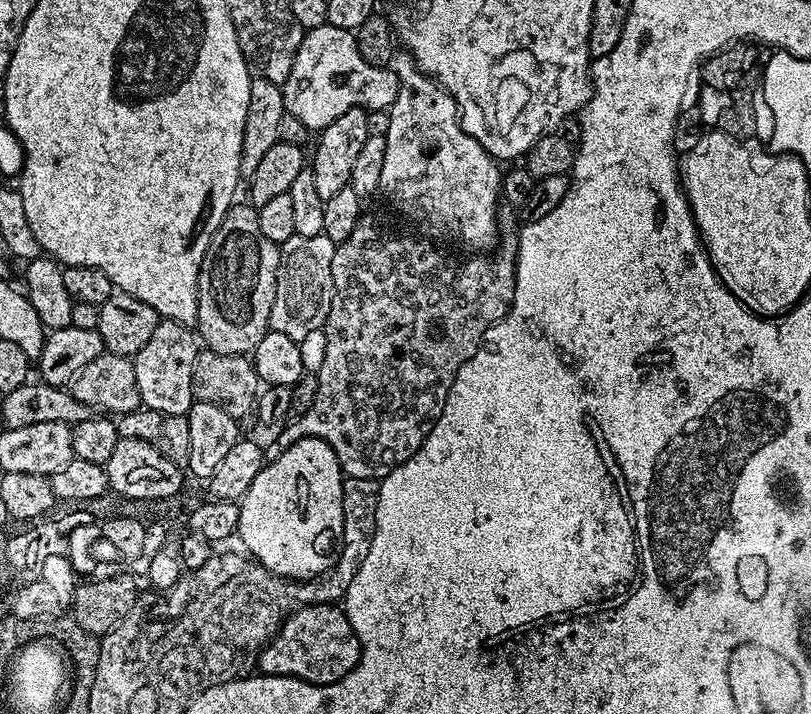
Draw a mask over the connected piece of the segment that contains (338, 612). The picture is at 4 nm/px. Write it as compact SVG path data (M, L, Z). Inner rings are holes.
M335 603L311 604L298 609L285 620L275 638L261 652L258 668L265 676L293 676L311 684L336 684L354 670L358 661L360 661L360 638L352 623L348 621L348 613Z

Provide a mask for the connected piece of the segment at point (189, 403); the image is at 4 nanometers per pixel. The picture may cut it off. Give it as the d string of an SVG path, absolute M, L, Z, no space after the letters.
M161 319L154 334L132 360L134 376L138 378L141 405L150 410L162 410L162 414L187 416L194 403L194 362L200 351L202 348L198 343L197 333L189 325L180 324L176 320Z

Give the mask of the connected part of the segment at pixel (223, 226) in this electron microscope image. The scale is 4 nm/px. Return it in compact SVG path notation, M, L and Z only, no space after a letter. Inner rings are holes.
M233 203L224 215L204 255L198 278L198 314L195 322L199 339L206 345L207 351L235 356L250 354L256 349L258 342L262 342L264 335L270 331L268 319L270 310L274 306L276 275L280 265L279 247L274 242L270 242L266 234L262 234L258 226L256 209L251 203L240 203Z

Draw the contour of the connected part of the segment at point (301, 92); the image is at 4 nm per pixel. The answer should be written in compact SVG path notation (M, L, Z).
M323 24L305 31L284 89L284 111L294 114L302 126L319 130L330 126L346 110L363 106L368 112L389 109L398 98L398 78L391 67L375 68L359 54L351 31Z

